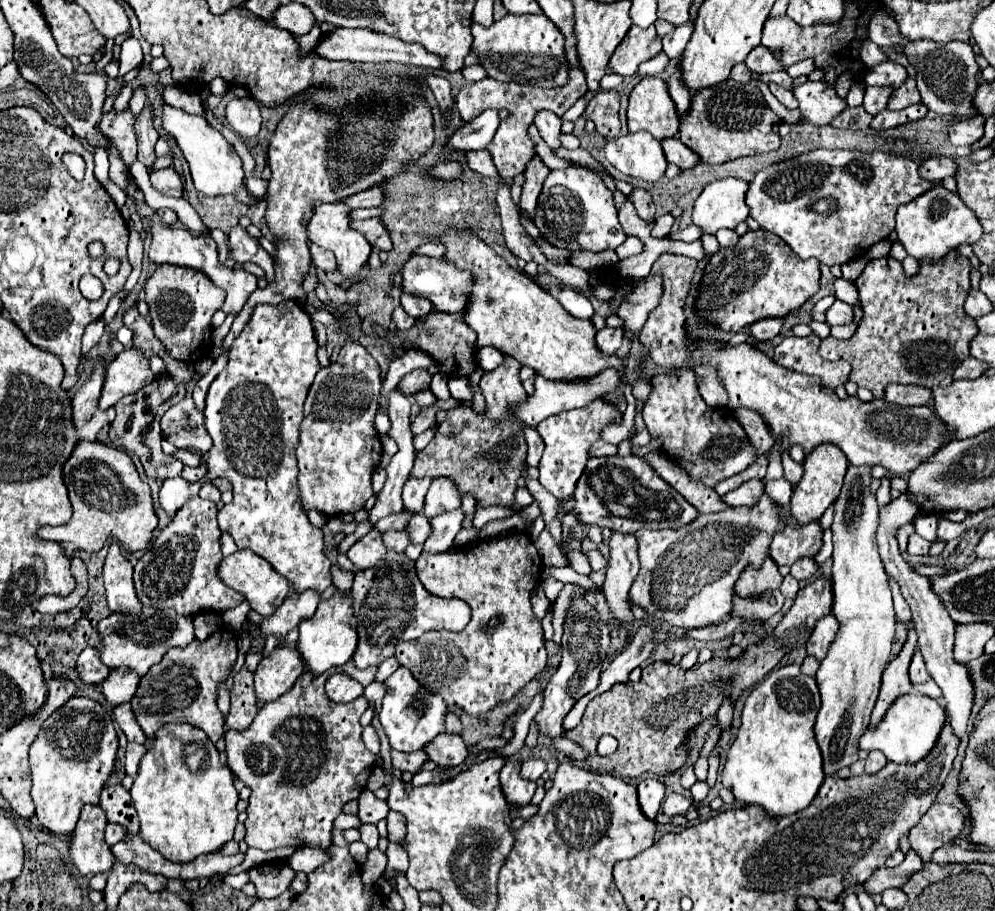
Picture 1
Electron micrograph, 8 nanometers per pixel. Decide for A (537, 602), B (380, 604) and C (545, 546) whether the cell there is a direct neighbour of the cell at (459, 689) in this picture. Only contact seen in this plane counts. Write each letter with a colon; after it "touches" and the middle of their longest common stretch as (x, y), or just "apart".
A: touches (531, 603)
B: touches (440, 597)
C: touches (538, 553)

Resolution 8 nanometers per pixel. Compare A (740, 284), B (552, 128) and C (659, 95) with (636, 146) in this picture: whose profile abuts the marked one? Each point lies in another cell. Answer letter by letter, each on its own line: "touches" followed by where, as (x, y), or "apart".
A: apart
B: apart
C: touches (647, 132)

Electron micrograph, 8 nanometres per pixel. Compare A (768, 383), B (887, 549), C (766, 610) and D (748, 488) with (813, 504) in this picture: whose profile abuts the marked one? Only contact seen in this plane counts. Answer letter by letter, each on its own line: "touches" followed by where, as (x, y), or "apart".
A: touches (833, 446)
B: apart
C: apart
D: apart

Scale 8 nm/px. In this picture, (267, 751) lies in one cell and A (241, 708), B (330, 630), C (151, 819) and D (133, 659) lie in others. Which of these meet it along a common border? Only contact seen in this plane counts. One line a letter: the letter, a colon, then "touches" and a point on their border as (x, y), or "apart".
A: touches (248, 726)
B: touches (326, 670)
C: touches (230, 769)
D: apart

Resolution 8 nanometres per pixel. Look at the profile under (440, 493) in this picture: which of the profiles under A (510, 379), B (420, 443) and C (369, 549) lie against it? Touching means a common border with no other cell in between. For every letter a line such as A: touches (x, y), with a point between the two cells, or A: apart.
A: touches (452, 481)
B: apart
C: apart

